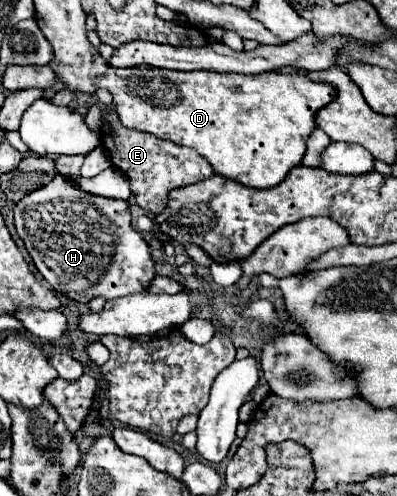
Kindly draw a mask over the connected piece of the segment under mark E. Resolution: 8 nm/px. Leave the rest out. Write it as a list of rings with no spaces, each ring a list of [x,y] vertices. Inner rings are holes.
[[[108,107],[108,111],[104,113],[102,131],[104,131],[102,133],[102,145],[108,149],[112,165],[128,177],[130,191],[134,193],[136,203],[144,211],[150,211],[150,213],[162,211],[166,205],[166,193],[168,191],[172,191],[176,187],[184,187],[184,185],[204,181],[204,179],[214,175],[212,165],[202,155],[198,155],[198,151],[170,143],[170,141],[164,141],[164,139],[158,139],[150,133],[142,133],[142,131],[134,131],[134,129],[124,127],[120,123],[114,107]]]

